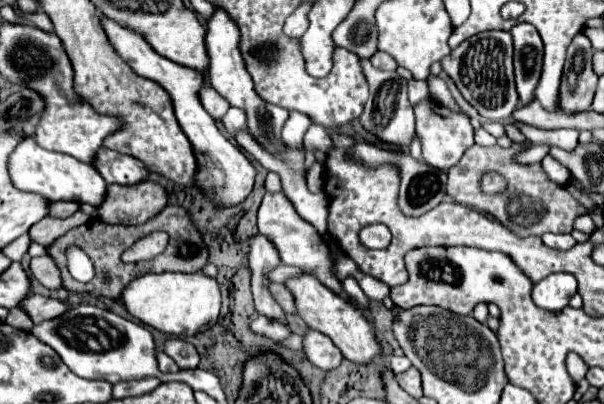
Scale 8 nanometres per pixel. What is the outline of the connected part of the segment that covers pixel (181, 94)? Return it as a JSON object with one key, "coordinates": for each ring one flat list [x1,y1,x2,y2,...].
{"coordinates":[[102,17,102,25,104,25,106,33,108,33,108,39,110,39,112,47,118,51,118,55,138,75,160,83,160,87,168,91,168,95,170,95,170,99,174,103,176,119,178,119,182,131,186,133,186,137,190,139,190,143,194,147,194,153,196,153,196,159,198,159,196,183,202,187,206,197,210,197,214,203,222,203,222,205,236,205,236,203,244,201,248,197,248,193,252,191,252,185,254,185,254,167,244,157,244,153,218,131,216,121,202,107,202,103,200,103,200,89,204,87,202,73,194,71,194,69,188,69,184,65,176,65,174,61,168,61,168,59,160,57,146,43,144,37,132,33,130,29,120,27,118,23,114,23,114,21,106,19,106,17]]}

